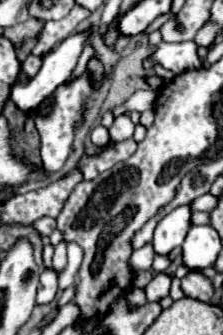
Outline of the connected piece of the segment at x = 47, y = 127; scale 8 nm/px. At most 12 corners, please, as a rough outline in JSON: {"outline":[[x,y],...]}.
{"outline":[[85,72],[35,116],[45,172],[63,168],[93,88]]}

